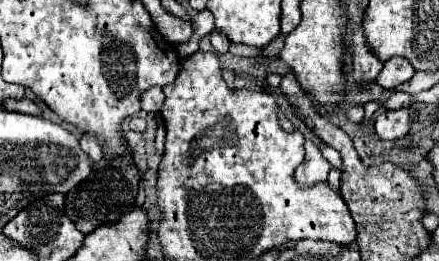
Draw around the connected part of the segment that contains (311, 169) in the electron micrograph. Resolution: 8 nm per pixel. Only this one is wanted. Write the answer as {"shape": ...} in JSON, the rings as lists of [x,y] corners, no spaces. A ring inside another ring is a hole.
{"shape":[[[306,141],[306,159],[294,171],[294,179],[302,187],[312,187],[312,183],[322,183],[328,179],[330,167],[332,165],[322,157],[320,149],[312,141]]]}

